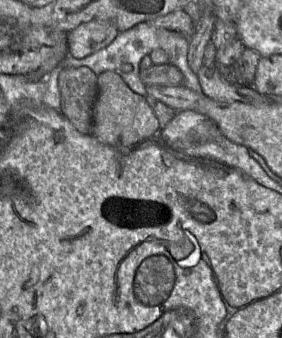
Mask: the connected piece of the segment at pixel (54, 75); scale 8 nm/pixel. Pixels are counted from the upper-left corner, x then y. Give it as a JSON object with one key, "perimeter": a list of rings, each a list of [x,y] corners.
{"perimeter":[[[147,22],[138,23],[126,31],[119,32],[116,38],[107,47],[85,58],[77,59],[68,54],[66,58],[45,78],[46,93],[44,96],[43,105],[56,111],[61,111],[61,95],[58,86],[59,73],[65,68],[75,68],[82,66],[90,68],[96,75],[99,75],[105,71],[115,72],[123,79],[123,81],[133,92],[146,97],[149,94],[146,91],[145,85],[140,80],[139,64],[144,56],[150,54],[151,51],[155,49],[164,50],[169,56],[169,64],[177,67],[181,71],[183,74],[182,86],[191,89],[198,94],[203,94],[198,81],[198,76],[191,70],[188,64],[189,44],[189,37],[180,32],[156,27]]]}

